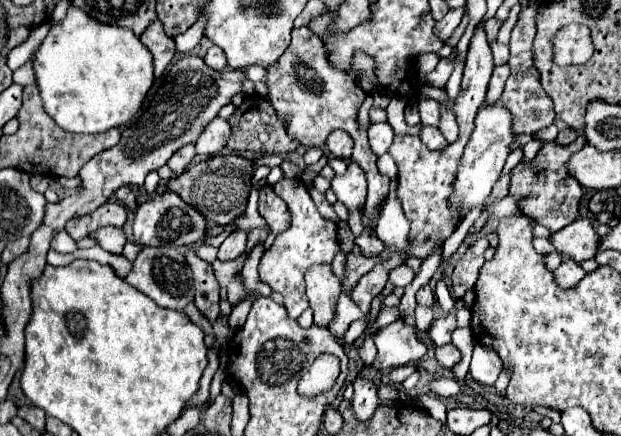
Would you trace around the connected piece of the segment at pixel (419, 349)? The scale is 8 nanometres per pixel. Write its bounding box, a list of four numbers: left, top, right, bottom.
[372,320,426,370]

